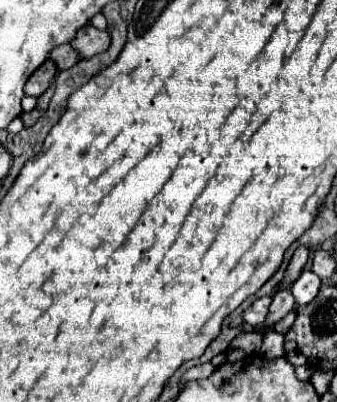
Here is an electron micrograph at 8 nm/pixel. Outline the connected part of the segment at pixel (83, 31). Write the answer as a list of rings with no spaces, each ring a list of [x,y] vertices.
[[[85,25],[73,37],[71,47],[81,57],[93,57],[93,55],[97,55],[101,51],[107,51],[107,47],[109,47],[109,33],[107,31],[99,31],[93,25]]]

